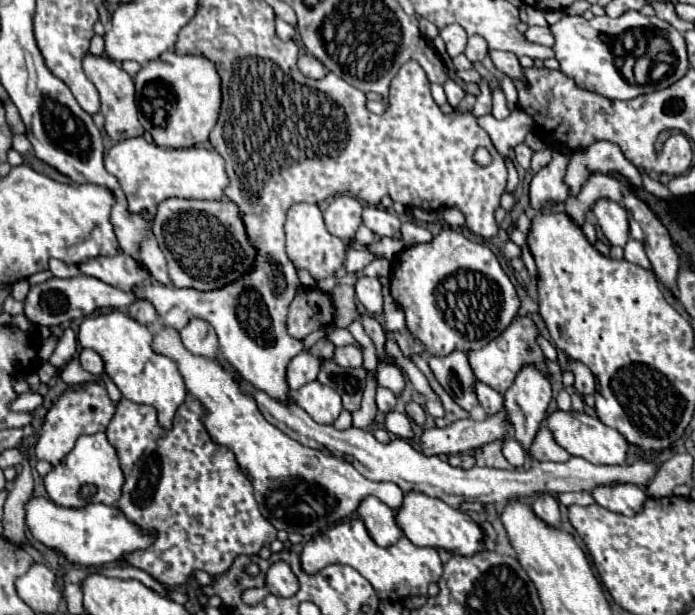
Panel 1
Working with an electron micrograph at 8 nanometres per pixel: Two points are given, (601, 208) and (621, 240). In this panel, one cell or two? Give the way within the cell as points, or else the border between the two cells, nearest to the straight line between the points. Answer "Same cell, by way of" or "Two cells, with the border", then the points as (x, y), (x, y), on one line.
Same cell, by way of (609, 224)

